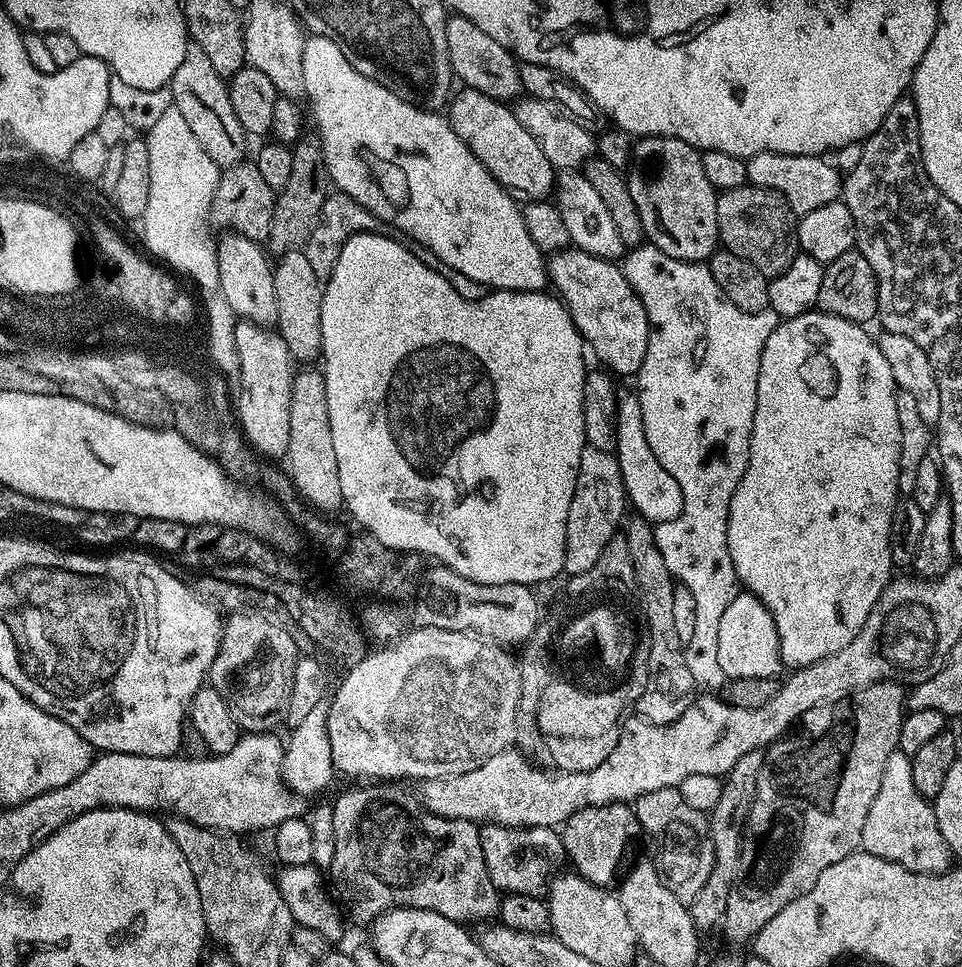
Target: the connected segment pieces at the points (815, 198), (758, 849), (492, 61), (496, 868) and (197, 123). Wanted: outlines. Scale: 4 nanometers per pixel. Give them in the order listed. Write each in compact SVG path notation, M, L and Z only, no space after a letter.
M759 152L747 157L748 184L753 188L768 188L771 192L777 192L788 203L792 213L802 217L810 214L810 210L818 210L818 206L826 206L830 202L841 199L841 173L836 173L835 166L827 164L826 161L824 156Z
M891 680L881 684L871 684L869 688L854 692L844 700L831 705L830 712L836 715L836 728L822 733L809 748L788 752L785 756L778 757L773 764L772 761L765 762L760 767L754 802L748 811L748 817L744 820L742 829L740 869L736 875L736 881L732 883L730 898L726 898L726 914L722 921L724 936L732 944L745 943L744 945L747 945L758 934L758 930L762 930L762 926L766 926L766 922L770 922L770 918L774 918L774 914L778 914L778 910L786 910L786 906L790 906L790 902L794 902L794 898L805 896L810 890L810 886L814 886L814 882L818 882L818 874L822 874L822 870L834 866L834 862L842 862L842 858L846 858L860 848L862 826L866 826L866 814L870 814L870 802L874 802L874 794L878 794L878 786L882 786L882 770L886 770L886 762L890 758L890 754L900 747L900 731L906 715L905 685L897 684Z
M449 15L446 22L446 50L450 54L453 77L463 87L473 88L495 100L512 102L521 95L522 80L518 61L502 42L494 42L490 34L478 30L470 18Z
M489 824L480 828L480 841L482 854L486 858L486 870L496 891L501 894L537 895L536 887L540 883L543 885L545 880L542 873L536 872L536 856L544 860L565 859L564 841L556 828L507 828L505 824Z
M189 43L186 56L178 65L178 70L174 70L172 83L170 85L173 92L173 105L176 111L186 118L188 131L198 138L202 150L210 154L210 158L220 167L233 168L241 163L244 156L244 140L246 133L242 122L238 122L238 114L234 114L234 106L230 106L230 94L225 77L214 70L214 65L210 63L210 58L202 54L202 50L197 44Z

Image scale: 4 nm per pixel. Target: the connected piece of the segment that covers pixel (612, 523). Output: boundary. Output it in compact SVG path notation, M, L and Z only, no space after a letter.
M584 447L582 458L578 458L578 478L574 482L574 498L570 498L570 514L564 531L564 572L569 577L587 577L613 536L621 531L626 520L624 508L626 512L622 470L615 455Z

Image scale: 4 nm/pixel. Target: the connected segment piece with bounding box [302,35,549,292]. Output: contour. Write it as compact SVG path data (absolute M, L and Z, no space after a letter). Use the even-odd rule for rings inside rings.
M309 35L305 39L302 50L302 78L304 79L304 96L306 101L308 100L309 106L312 107L313 118L316 119L317 130L315 129L315 131L318 133L320 148L324 151L324 165L328 171L328 178L339 191L354 198L354 202L366 206L366 210L370 210L370 214L378 217L381 225L388 227L389 224L390 227L397 228L401 232L401 234L399 233L401 237L409 236L409 238L404 238L407 238L412 244L426 246L431 252L438 254L438 258L442 258L442 262L446 262L446 266L454 266L454 270L458 270L458 274L466 274L466 278L474 278L474 282L482 282L485 289L506 292L538 292L549 283L545 253L541 252L538 246L534 246L534 238L530 238L530 234L526 234L526 224L522 222L520 213L521 205L512 200L510 194L506 194L506 190L488 173L486 166L482 166L482 162L478 162L478 158L468 149L466 142L462 142L462 138L458 138L458 134L454 134L452 125L439 111L417 108L408 100L403 100L398 94L386 90L386 86L366 78L366 74L358 74L358 70L354 70L354 66L350 66L346 54L342 54L342 50L338 50L338 46L334 46L334 42L330 42L330 38Z

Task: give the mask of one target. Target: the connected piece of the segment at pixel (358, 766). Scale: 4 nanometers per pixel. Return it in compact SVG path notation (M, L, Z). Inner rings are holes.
M419 626L413 632L405 631L399 638L387 646L380 646L377 652L369 651L357 664L349 667L344 673L340 689L331 697L328 709L328 737L332 750L332 766L337 773L345 772L348 776L374 776L384 780L394 776L409 776L413 782L433 780L443 776L466 774L466 770L478 770L482 762L494 758L494 754L513 747L515 738L515 715L518 711L520 696L520 665L517 657L511 656L507 647L491 640L483 639L467 630L448 632L444 628Z

